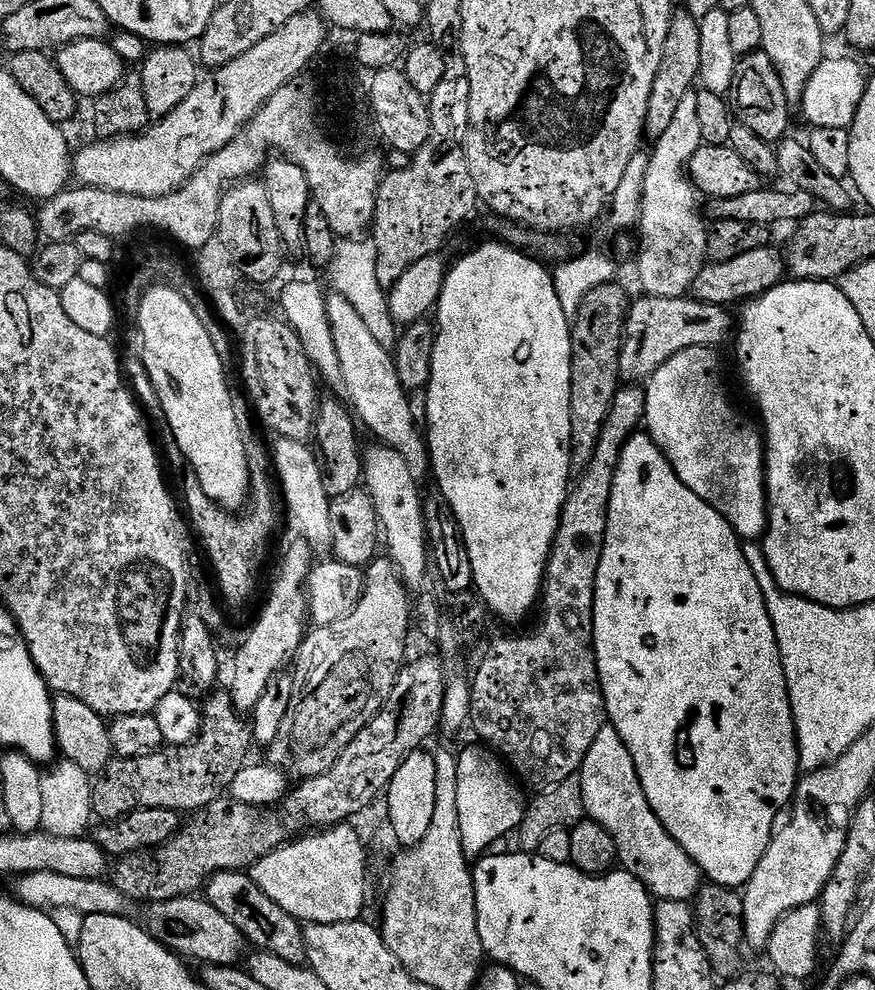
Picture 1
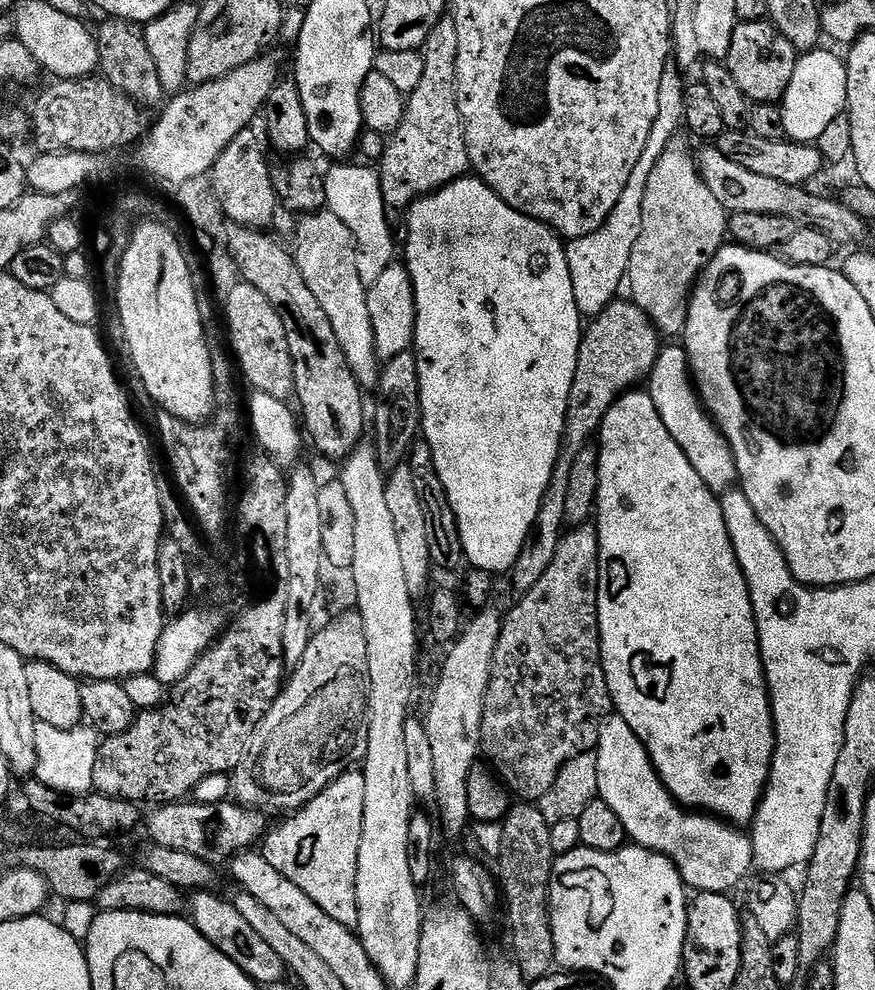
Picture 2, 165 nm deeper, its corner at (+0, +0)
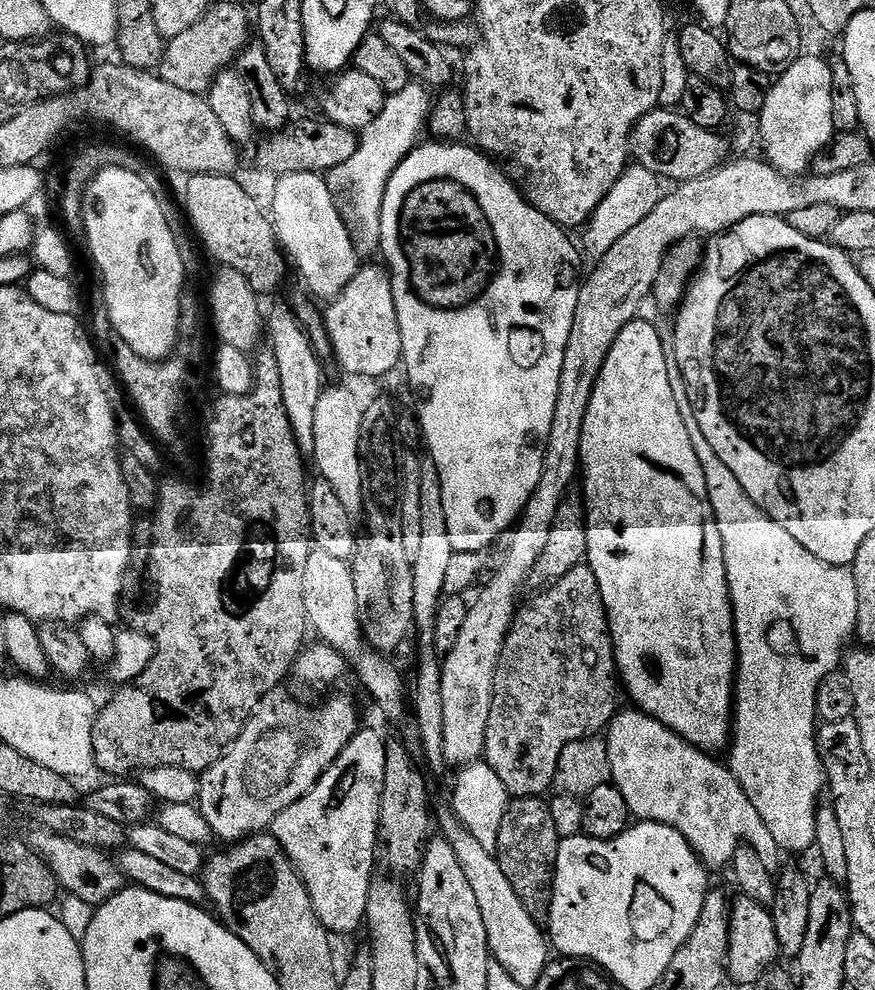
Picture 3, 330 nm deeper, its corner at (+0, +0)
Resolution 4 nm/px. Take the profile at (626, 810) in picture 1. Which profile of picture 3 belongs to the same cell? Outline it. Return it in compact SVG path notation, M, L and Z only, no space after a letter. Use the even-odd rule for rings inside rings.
M629 708L630 710L624 712L619 711L613 717L609 724L605 740L607 742L607 754L610 758L611 766L611 781L618 788L623 798L626 800L629 813L640 822L646 820L653 820L656 824L665 824L674 830L678 830L678 834L682 834L682 838L686 838L686 842L690 842L690 846L698 855L701 860L708 862L711 861L712 844L732 844L731 846L747 846L758 850L758 858L762 858L762 862L766 862L766 870L770 870L776 874L781 871L782 864L780 864L780 856L782 857L782 849L778 846L778 842L774 842L774 837L770 834L770 829L767 828L766 822L762 822L762 814L758 814L758 810L754 810L754 802L750 802L750 798L746 798L746 790L742 790L742 786L734 778L734 774L728 769L727 763L721 762L720 764L715 755L706 753L701 748L695 748L690 742L686 742L678 734L674 734L666 726L662 726L662 722L658 722L652 716L647 716L645 712L641 712L636 708Z

